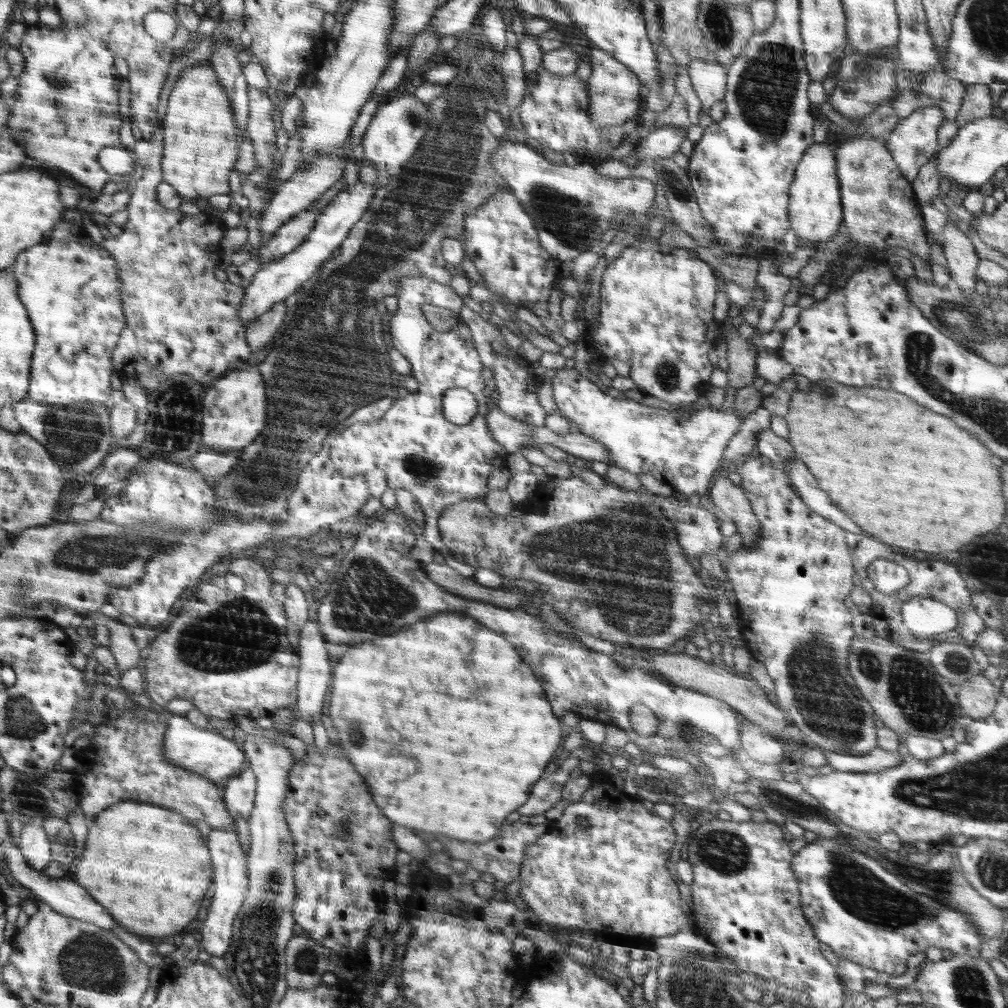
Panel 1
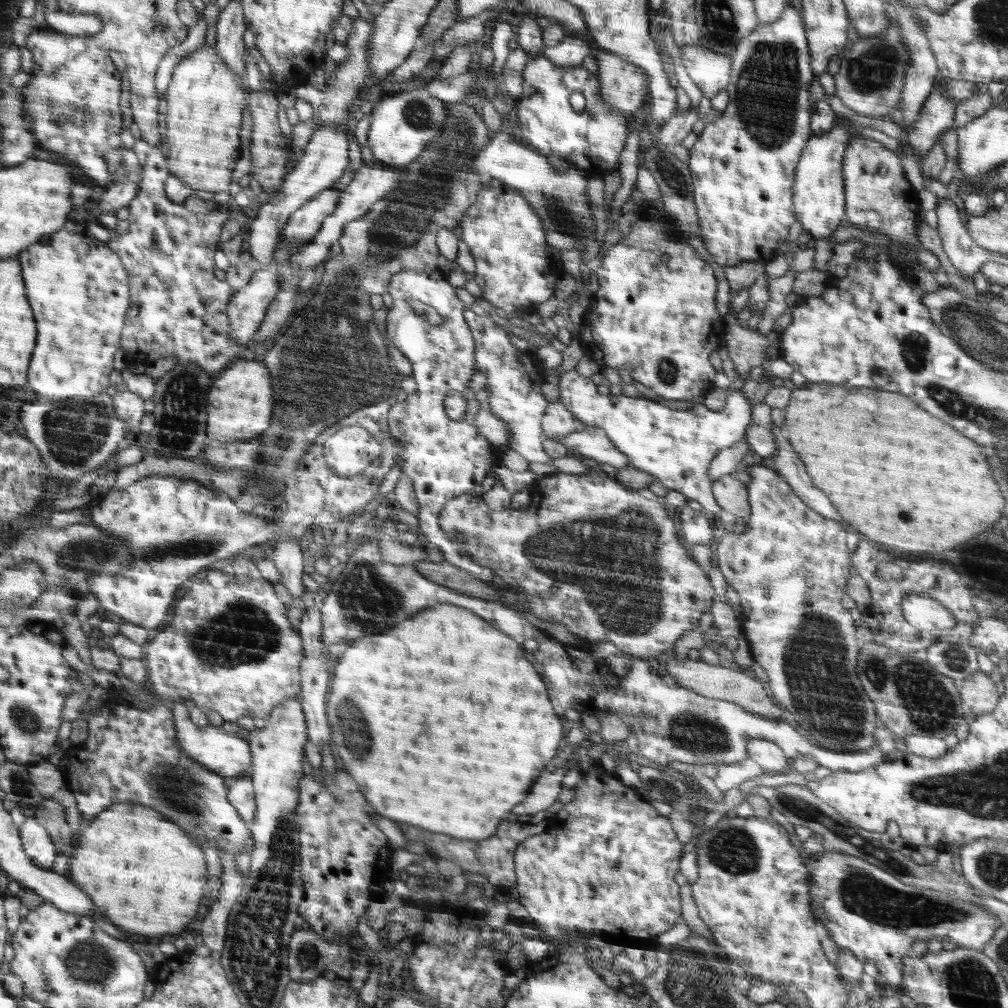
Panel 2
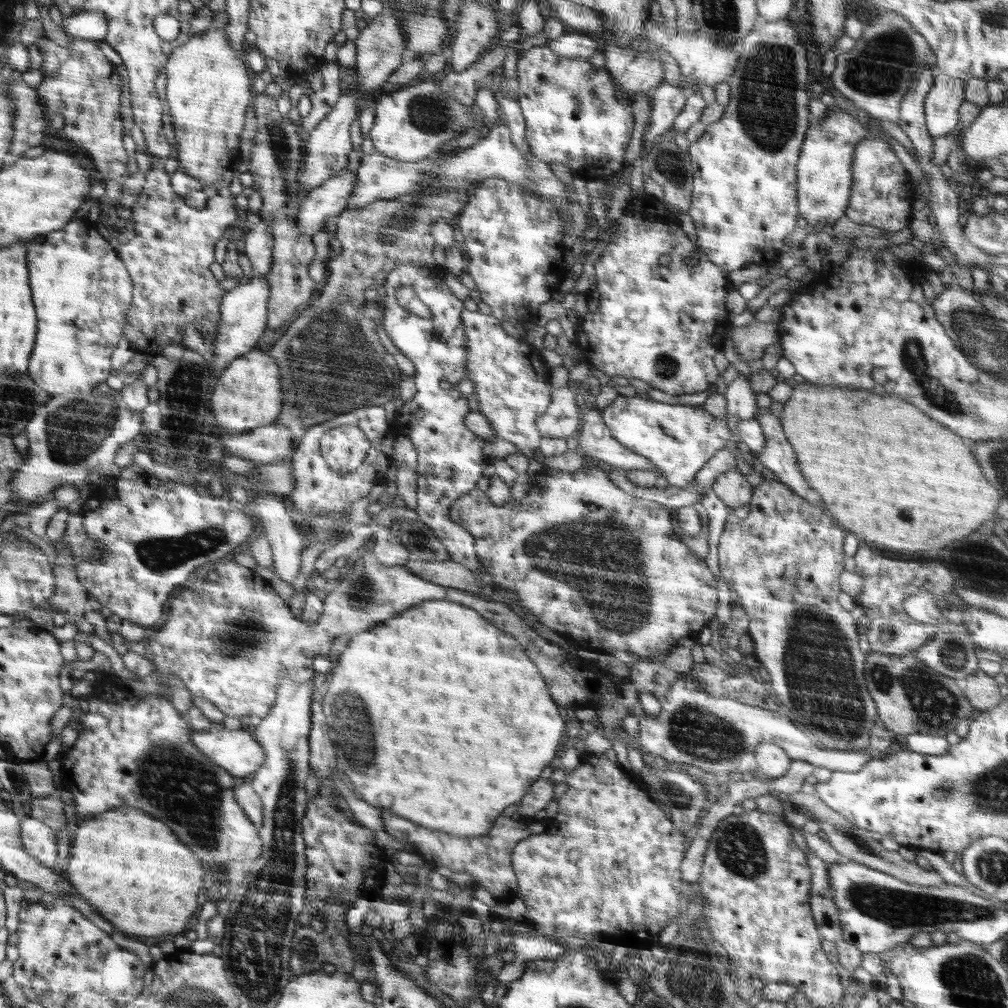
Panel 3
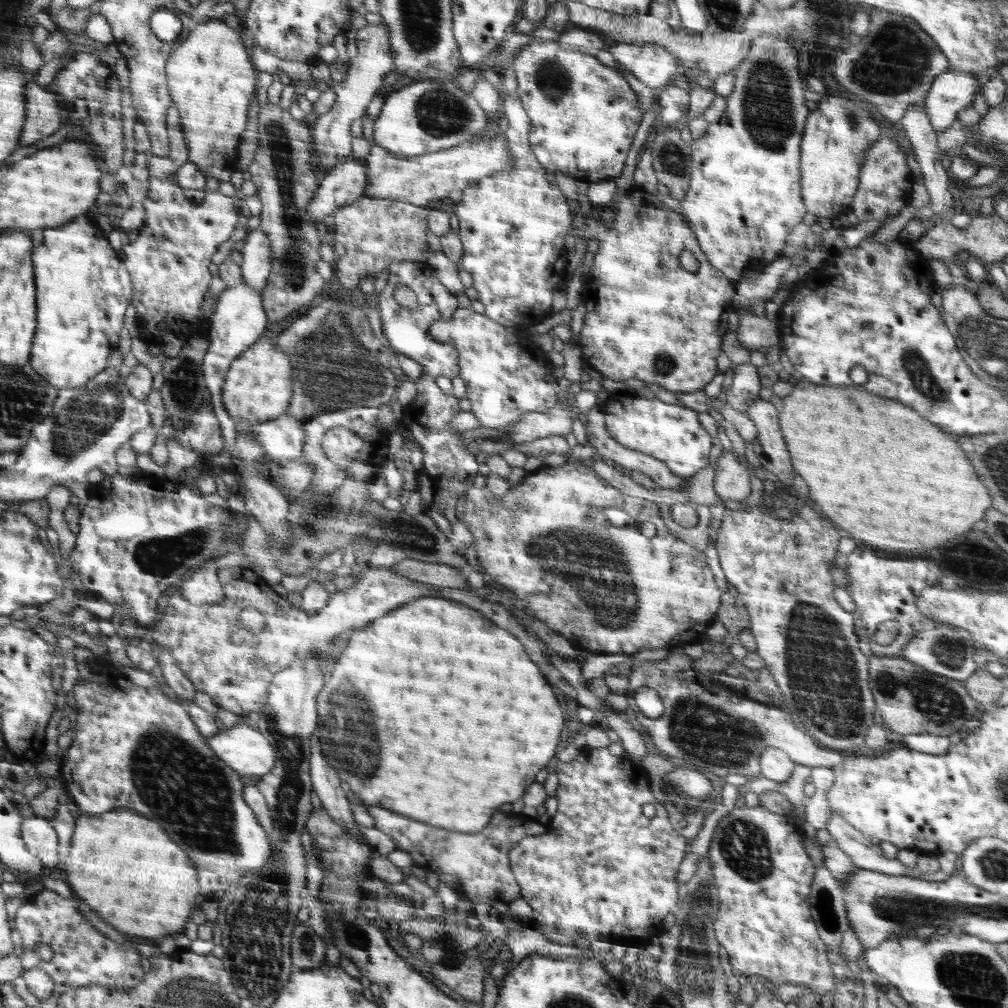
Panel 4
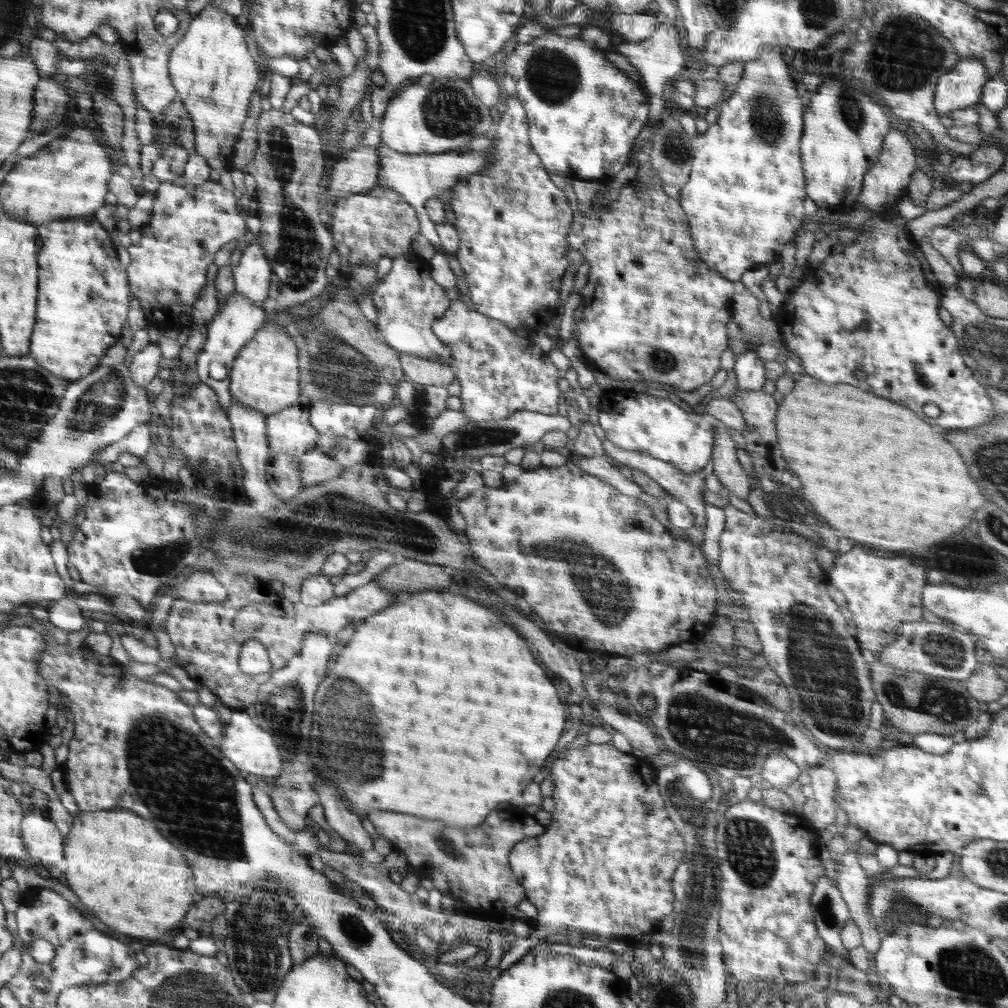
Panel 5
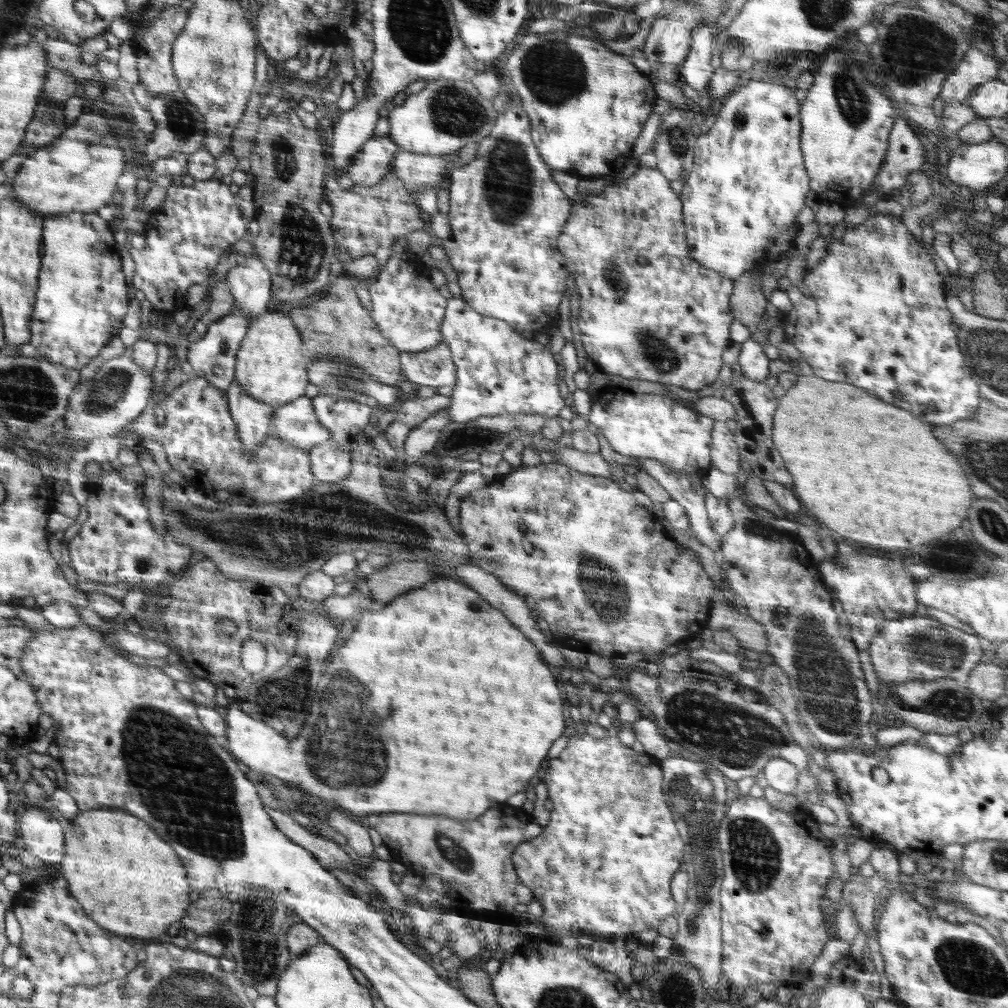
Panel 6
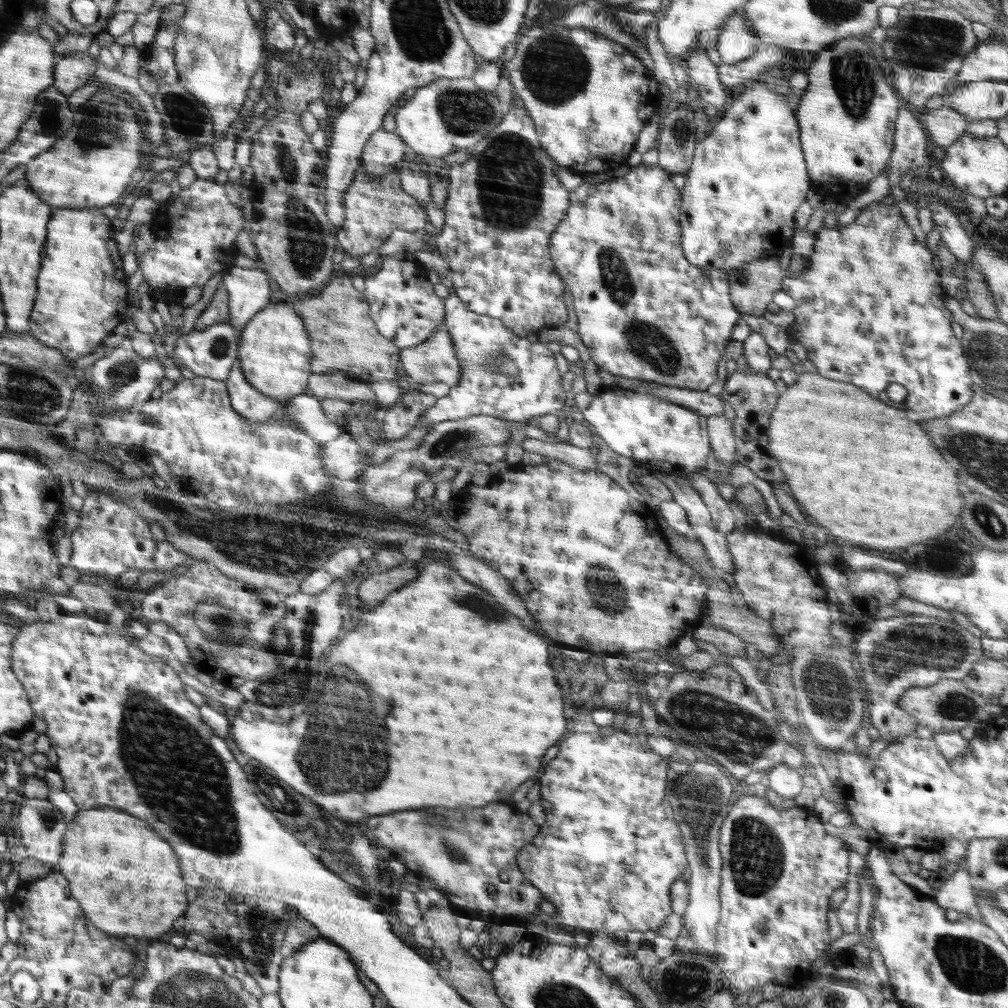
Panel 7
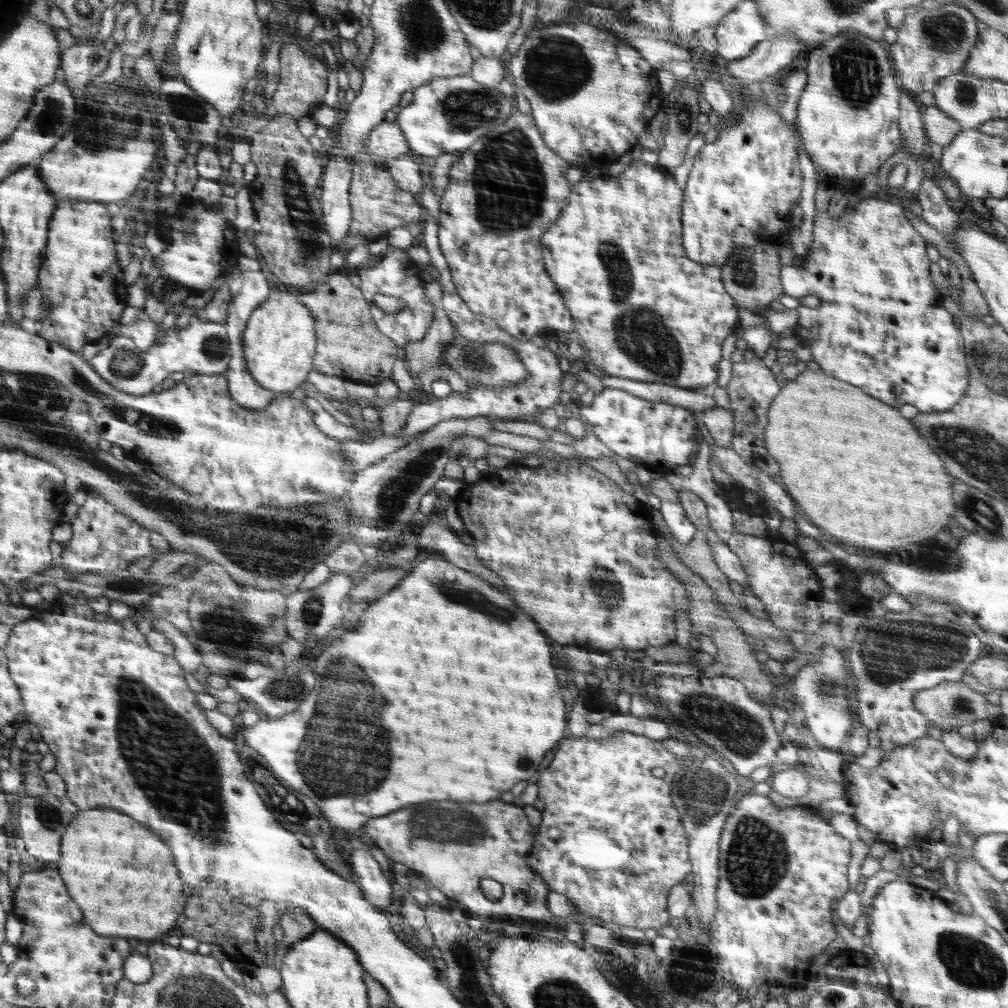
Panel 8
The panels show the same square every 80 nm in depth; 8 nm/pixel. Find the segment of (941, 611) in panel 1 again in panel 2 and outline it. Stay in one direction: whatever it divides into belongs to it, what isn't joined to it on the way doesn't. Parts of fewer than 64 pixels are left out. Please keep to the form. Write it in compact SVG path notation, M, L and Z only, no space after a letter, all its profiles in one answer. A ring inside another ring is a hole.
M925 594L905 596L901 602L901 609L905 621L920 630L923 635L928 634L922 628L924 624L926 626L944 626L944 629L948 629L957 623L953 614L950 614L942 604L938 604L936 600L932 600Z

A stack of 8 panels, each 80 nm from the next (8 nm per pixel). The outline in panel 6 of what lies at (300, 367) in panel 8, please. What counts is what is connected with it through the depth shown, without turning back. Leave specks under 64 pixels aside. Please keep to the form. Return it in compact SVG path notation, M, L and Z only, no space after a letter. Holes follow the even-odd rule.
M270 310L252 320L245 339L237 353L235 381L252 398L280 408L305 394L309 385L309 358L305 352L302 334L293 318L282 310Z

